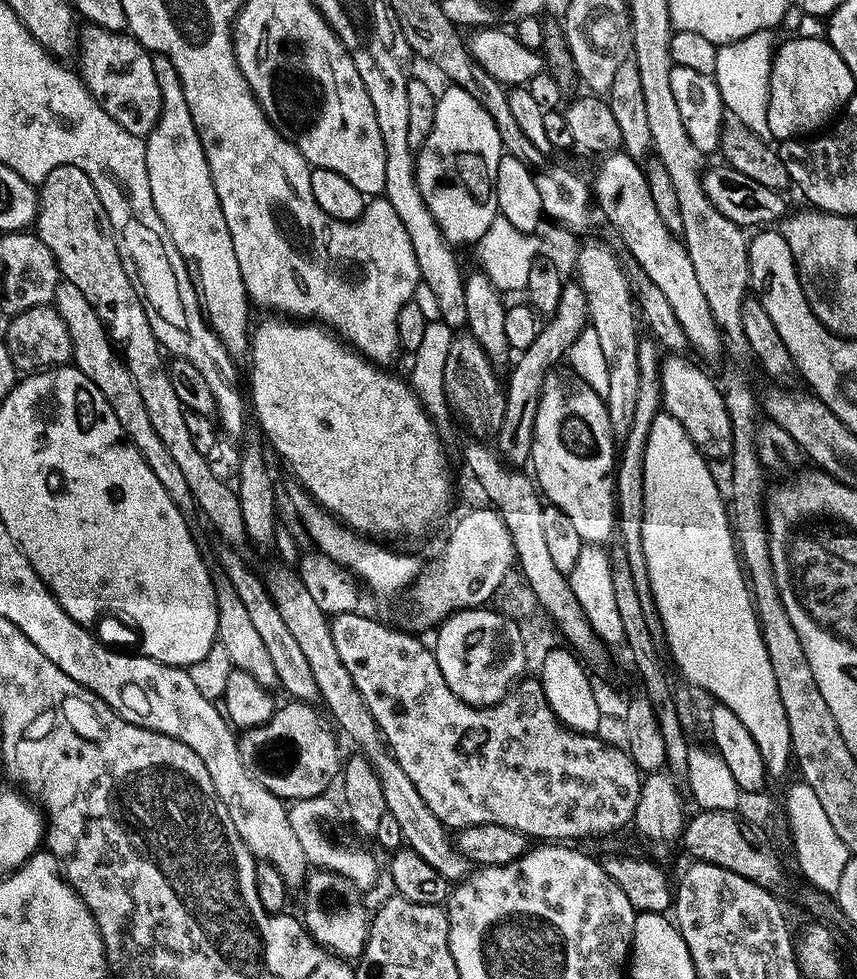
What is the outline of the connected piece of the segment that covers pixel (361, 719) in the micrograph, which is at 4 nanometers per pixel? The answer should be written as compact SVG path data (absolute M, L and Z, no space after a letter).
M288 566L279 567L266 576L268 592L283 622L286 622L291 636L295 637L299 648L306 654L314 682L317 683L319 697L328 706L327 715L331 717L334 724L336 719L335 727L341 733L344 731L360 747L357 749L362 755L372 763L372 768L376 771L376 777L379 778L382 786L382 794L386 798L387 815L398 822L399 835L402 840L404 836L405 842L409 844L407 847L417 852L426 862L430 862L430 866L434 866L434 870L438 870L438 874L445 876L448 881L459 882L465 879L470 872L469 860L456 849L449 829L444 827L434 814L434 810L430 810L430 806L422 802L422 794L418 794L414 782L406 778L406 770L402 770L400 763L386 747L380 727L374 722L362 694L354 686L350 670L346 670L342 658L338 658L338 650L334 650L330 616L313 601L313 595L307 590L297 571Z

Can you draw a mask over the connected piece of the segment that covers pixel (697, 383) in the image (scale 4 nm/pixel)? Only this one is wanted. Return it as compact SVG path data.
M668 354L660 362L662 408L686 430L700 453L709 461L727 461L732 454L732 423L726 410L721 385L716 385L698 365L684 354Z

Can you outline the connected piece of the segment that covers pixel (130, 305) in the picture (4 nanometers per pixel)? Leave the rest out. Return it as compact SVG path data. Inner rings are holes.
M58 166L50 170L44 183L39 185L38 195L40 210L36 213L35 235L46 242L54 254L63 279L86 294L86 302L94 306L98 318L102 318L107 326L113 344L123 356L138 386L138 394L142 394L142 402L150 413L150 426L154 426L158 438L162 438L162 446L166 446L170 458L174 458L174 463L182 470L195 507L204 511L205 518L212 523L213 530L221 536L219 539L223 543L240 546L240 543L245 543L246 533L239 495L233 489L231 492L216 477L215 470L208 465L209 457L194 446L194 438L190 438L190 430L186 430L184 403L178 394L174 394L174 382L170 382L168 377L166 360L160 357L161 346L154 330L150 330L144 301L140 299L139 291L122 259L117 237L94 182L85 172L78 170L78 166Z

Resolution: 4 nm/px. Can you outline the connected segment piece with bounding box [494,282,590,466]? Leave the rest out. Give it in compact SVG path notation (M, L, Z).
M565 283L562 290L562 298L558 302L558 310L541 327L540 333L534 338L534 342L529 348L523 349L520 356L511 365L512 373L506 376L506 414L500 427L494 444L501 457L509 465L529 463L532 454L532 441L534 439L532 431L536 425L536 415L541 400L545 399L544 379L548 376L548 371L555 366L559 360L563 361L568 355L568 348L572 346L584 328L589 327L589 315L587 298L579 283Z

